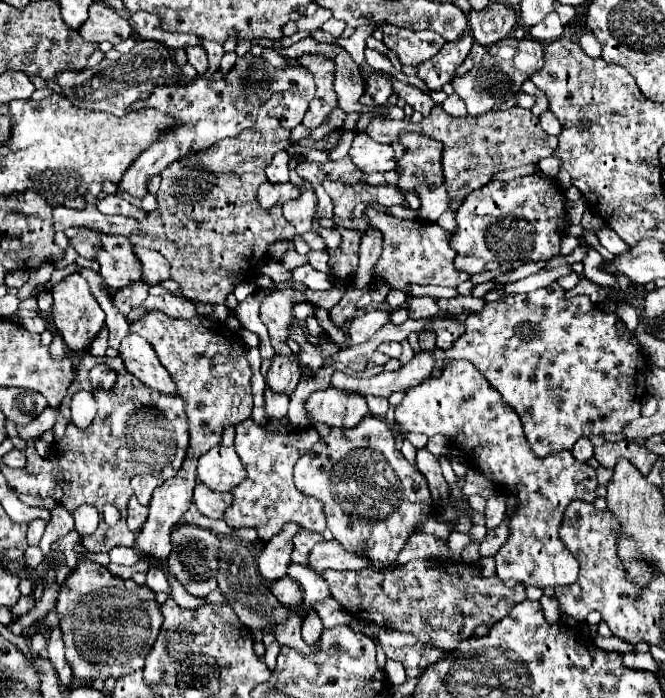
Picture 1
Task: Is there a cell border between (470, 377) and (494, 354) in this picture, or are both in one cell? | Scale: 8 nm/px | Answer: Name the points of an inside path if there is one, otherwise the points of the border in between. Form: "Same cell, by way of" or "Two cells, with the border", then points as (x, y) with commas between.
Two cells, with the border (442, 370), (443, 367), (446, 367), (447, 361), (467, 360), (474, 364), (482, 373), (482, 376), (499, 392), (499, 395), (502, 395), (504, 400)

